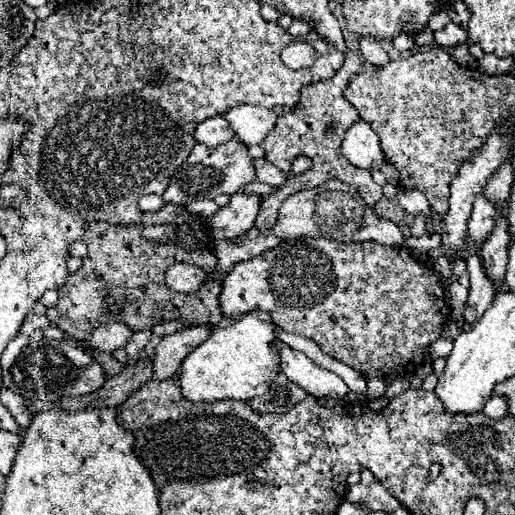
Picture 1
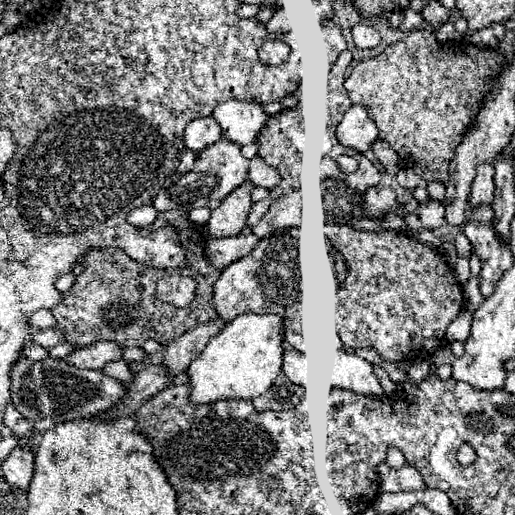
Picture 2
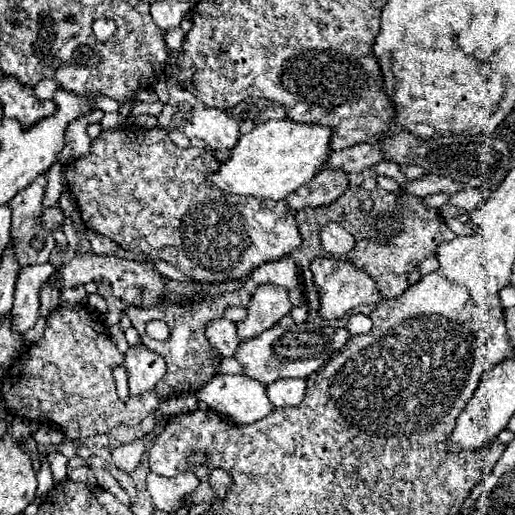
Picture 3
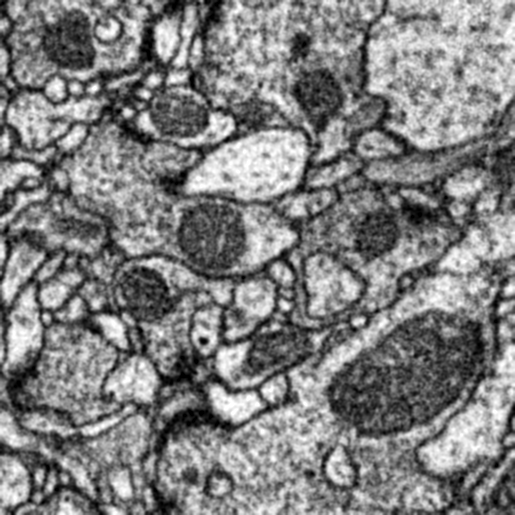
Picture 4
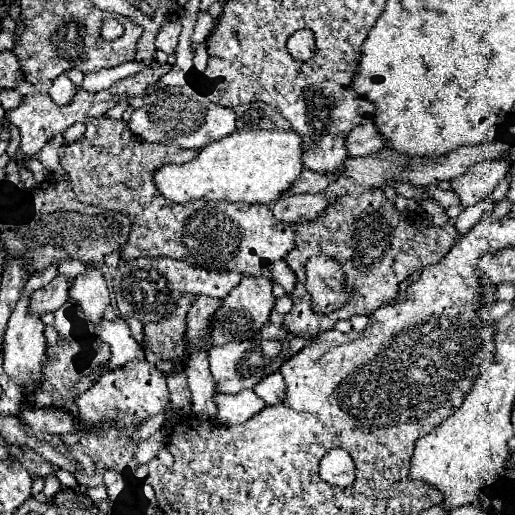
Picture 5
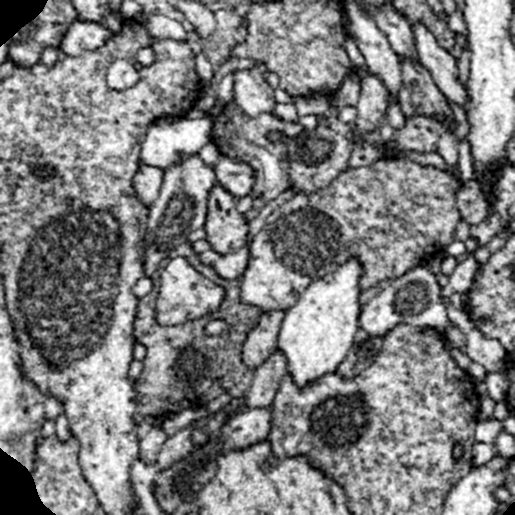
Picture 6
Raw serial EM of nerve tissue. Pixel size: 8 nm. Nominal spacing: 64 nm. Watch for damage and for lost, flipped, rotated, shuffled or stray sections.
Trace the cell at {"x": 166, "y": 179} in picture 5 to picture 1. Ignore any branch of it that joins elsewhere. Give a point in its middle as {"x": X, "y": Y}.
{"x": 239, "y": 361}

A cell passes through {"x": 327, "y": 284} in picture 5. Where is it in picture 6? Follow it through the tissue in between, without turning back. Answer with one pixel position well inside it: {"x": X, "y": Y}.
{"x": 184, "y": 293}

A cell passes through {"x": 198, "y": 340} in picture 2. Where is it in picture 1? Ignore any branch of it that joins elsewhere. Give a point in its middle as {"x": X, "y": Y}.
{"x": 173, "y": 348}

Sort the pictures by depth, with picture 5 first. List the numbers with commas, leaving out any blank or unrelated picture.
5, 4, 6, 3, 2, 1

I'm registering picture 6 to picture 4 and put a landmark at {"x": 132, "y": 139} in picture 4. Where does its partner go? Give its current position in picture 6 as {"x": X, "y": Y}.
{"x": 430, "y": 248}

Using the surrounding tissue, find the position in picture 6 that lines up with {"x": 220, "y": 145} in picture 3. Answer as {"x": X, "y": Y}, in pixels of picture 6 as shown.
{"x": 363, "y": 305}

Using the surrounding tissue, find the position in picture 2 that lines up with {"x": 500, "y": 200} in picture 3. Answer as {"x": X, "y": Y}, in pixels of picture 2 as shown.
{"x": 13, "y": 355}

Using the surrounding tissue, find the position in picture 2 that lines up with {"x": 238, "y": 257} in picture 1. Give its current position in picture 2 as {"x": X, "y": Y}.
{"x": 228, "y": 260}

